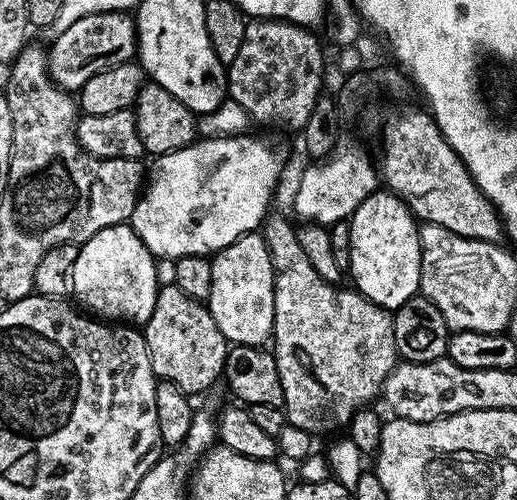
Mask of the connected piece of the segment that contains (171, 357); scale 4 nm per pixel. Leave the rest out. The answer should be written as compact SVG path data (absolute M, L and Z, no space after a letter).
M160 286L155 292L153 317L149 317L149 321L142 328L142 332L151 354L151 364L156 380L177 385L188 393L207 391L218 379L220 382L223 375L223 364L227 361L229 342L218 329L206 302L181 293L179 287Z

